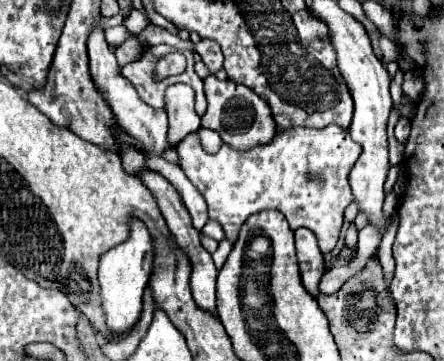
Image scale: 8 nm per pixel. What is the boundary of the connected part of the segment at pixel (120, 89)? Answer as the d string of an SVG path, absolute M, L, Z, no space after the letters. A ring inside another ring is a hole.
M94 27L92 35L88 37L88 55L90 55L90 73L92 79L98 87L98 91L104 95L104 99L108 101L108 105L114 111L116 123L120 125L120 129L124 129L128 135L132 135L134 139L138 139L144 145L144 151L148 157L152 155L162 155L162 151L166 147L170 147L168 139L166 139L166 131L168 131L168 119L164 115L164 109L150 109L136 93L136 89L132 87L130 81L126 81L120 73L118 73L118 63L116 63L116 55L110 49L110 45L106 43L104 37L104 29L102 27Z

